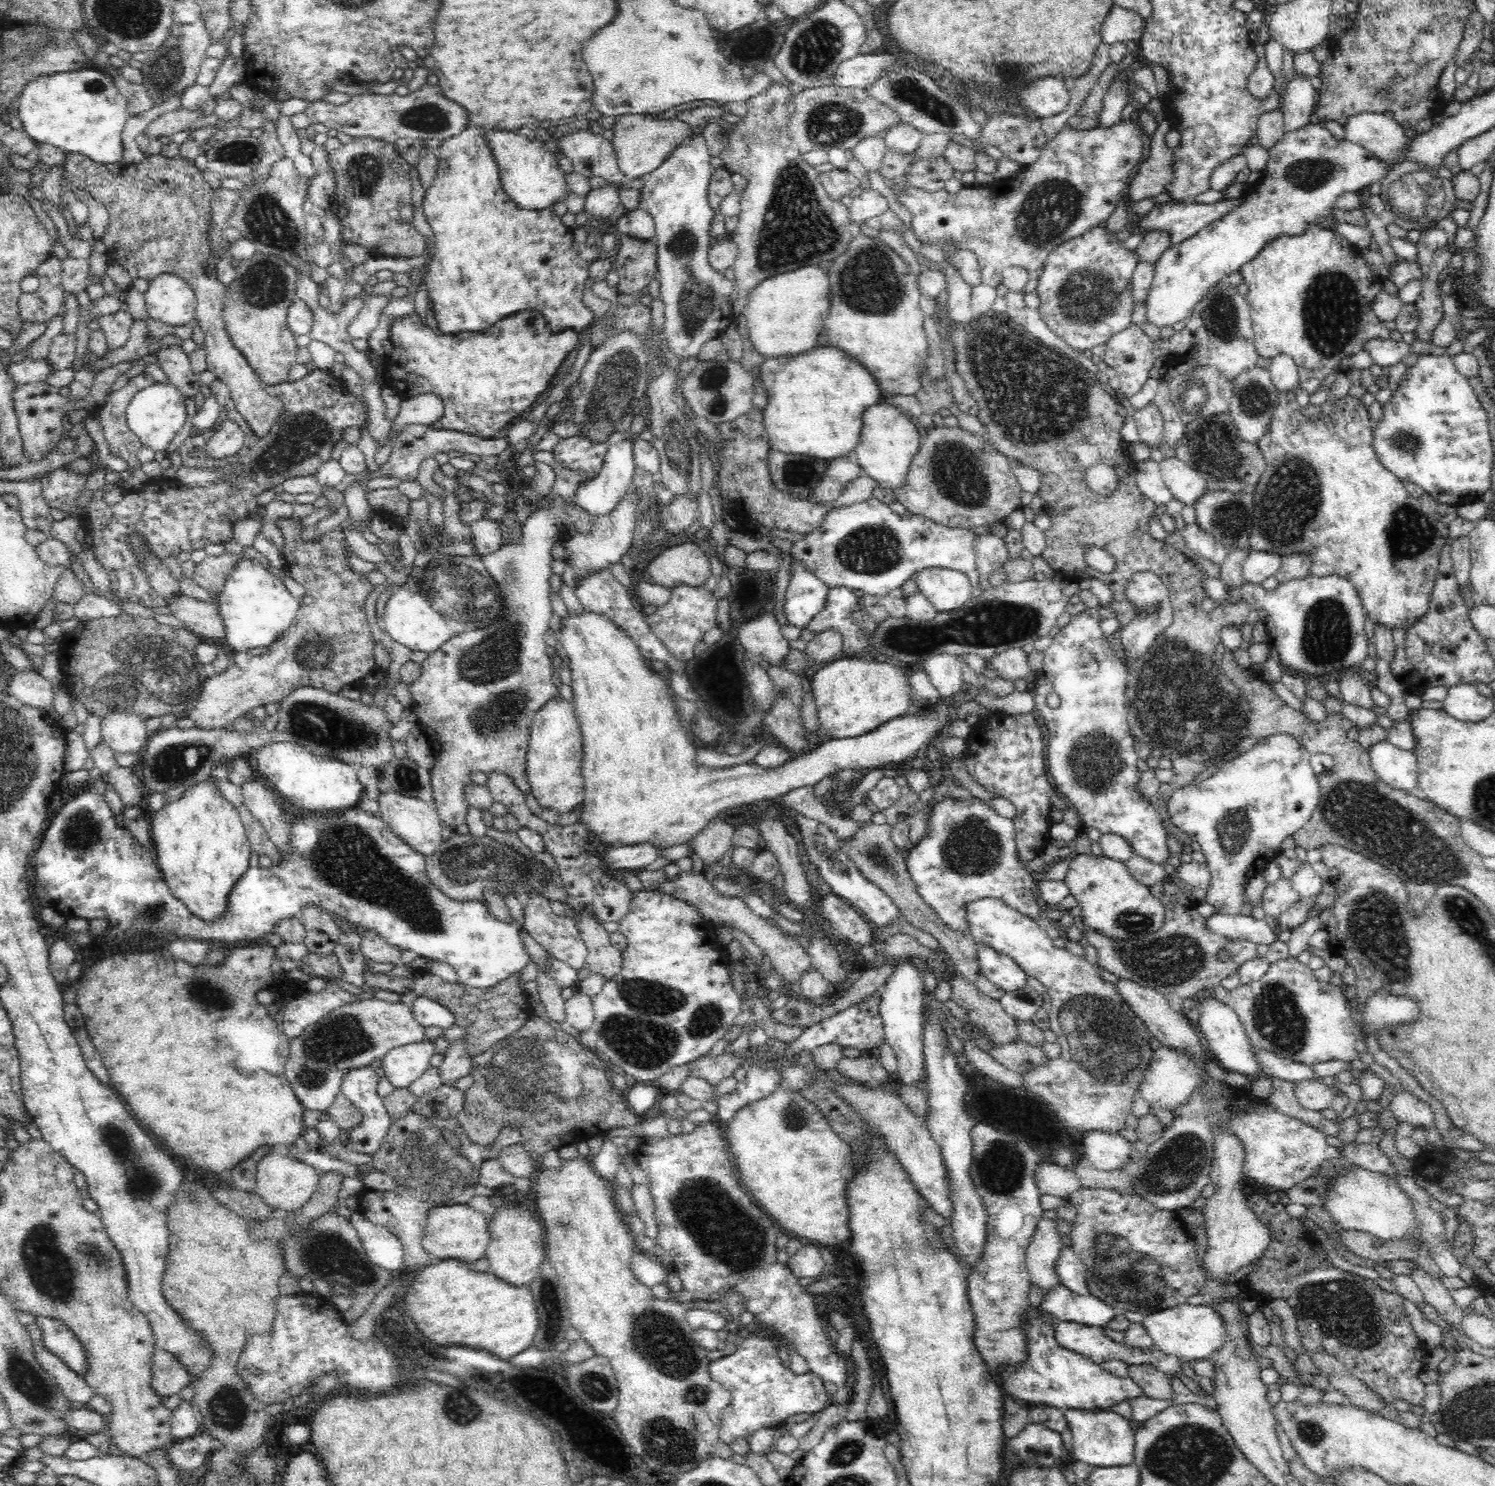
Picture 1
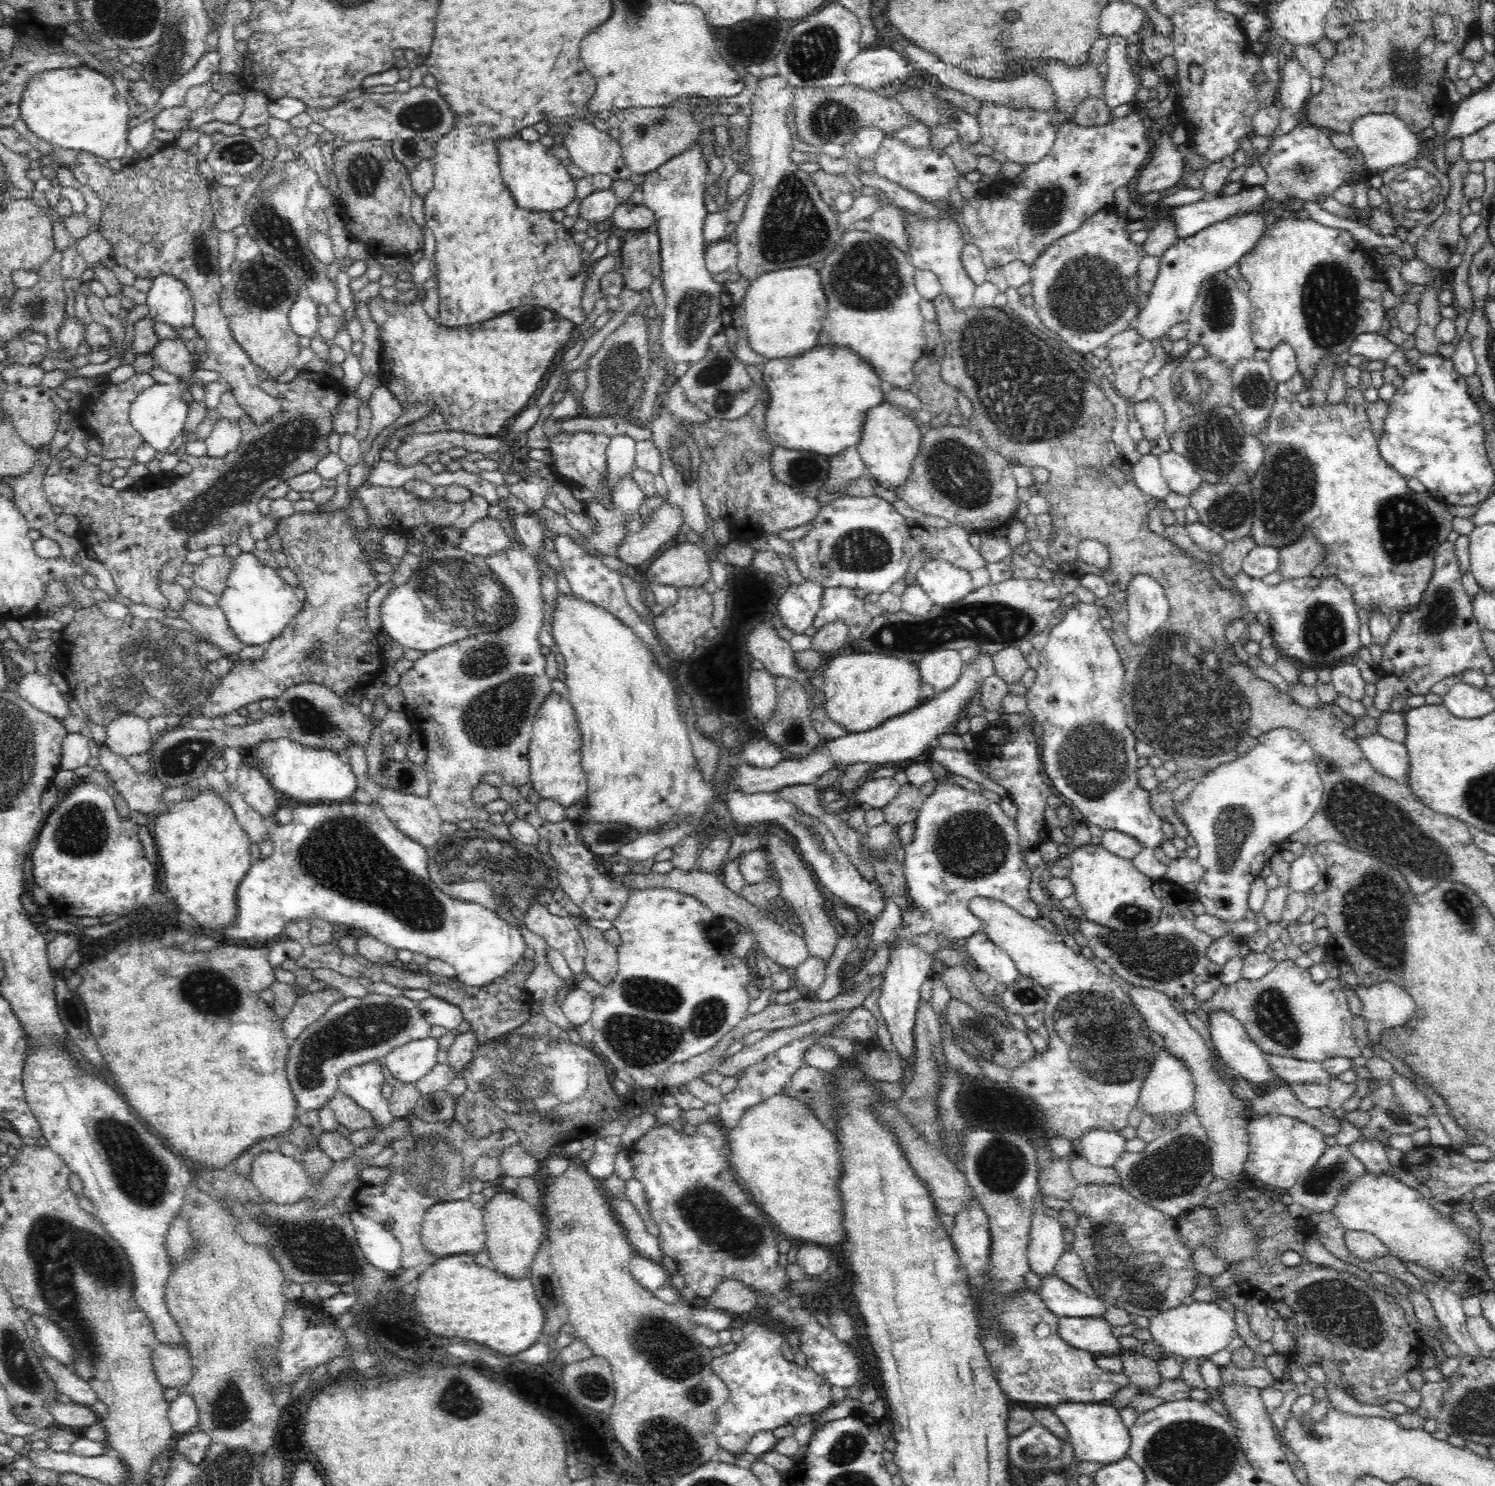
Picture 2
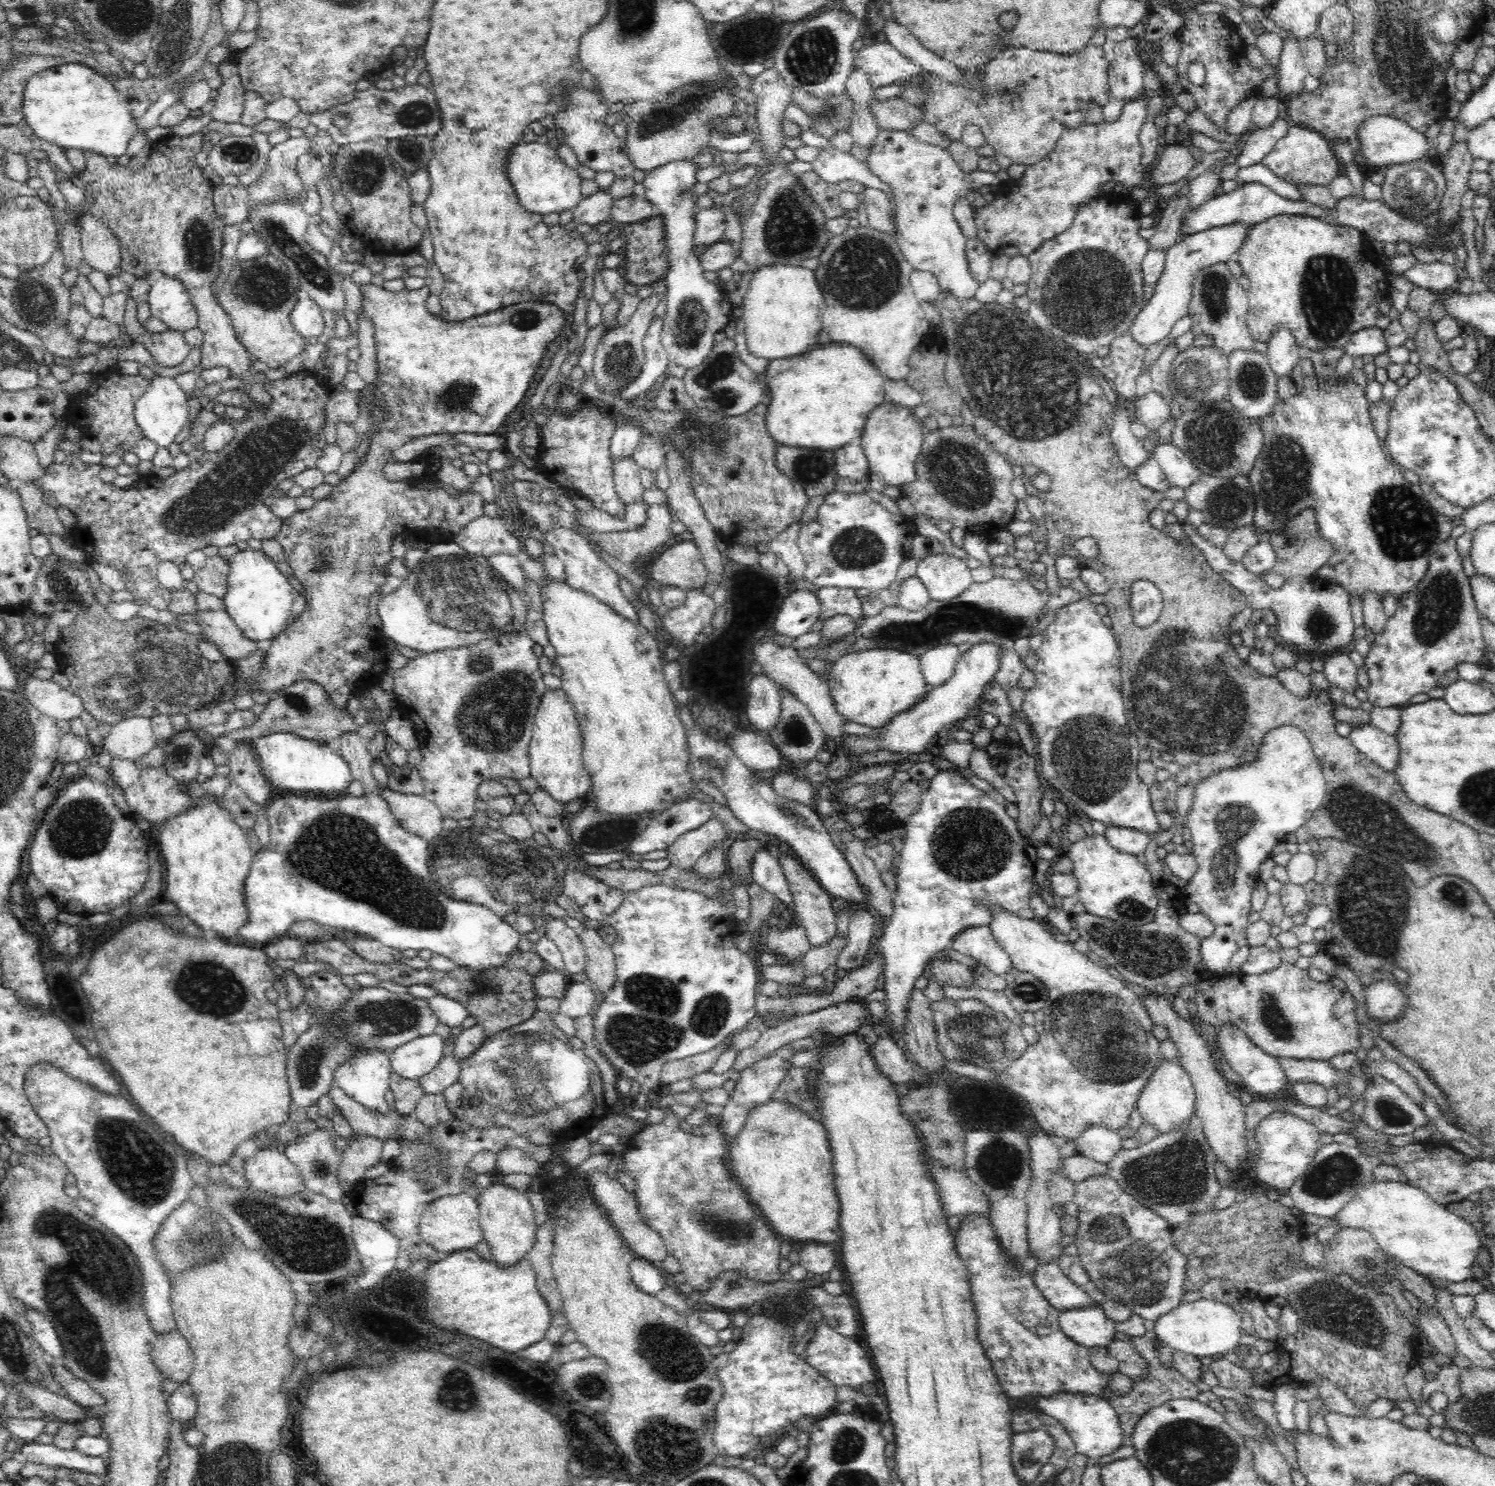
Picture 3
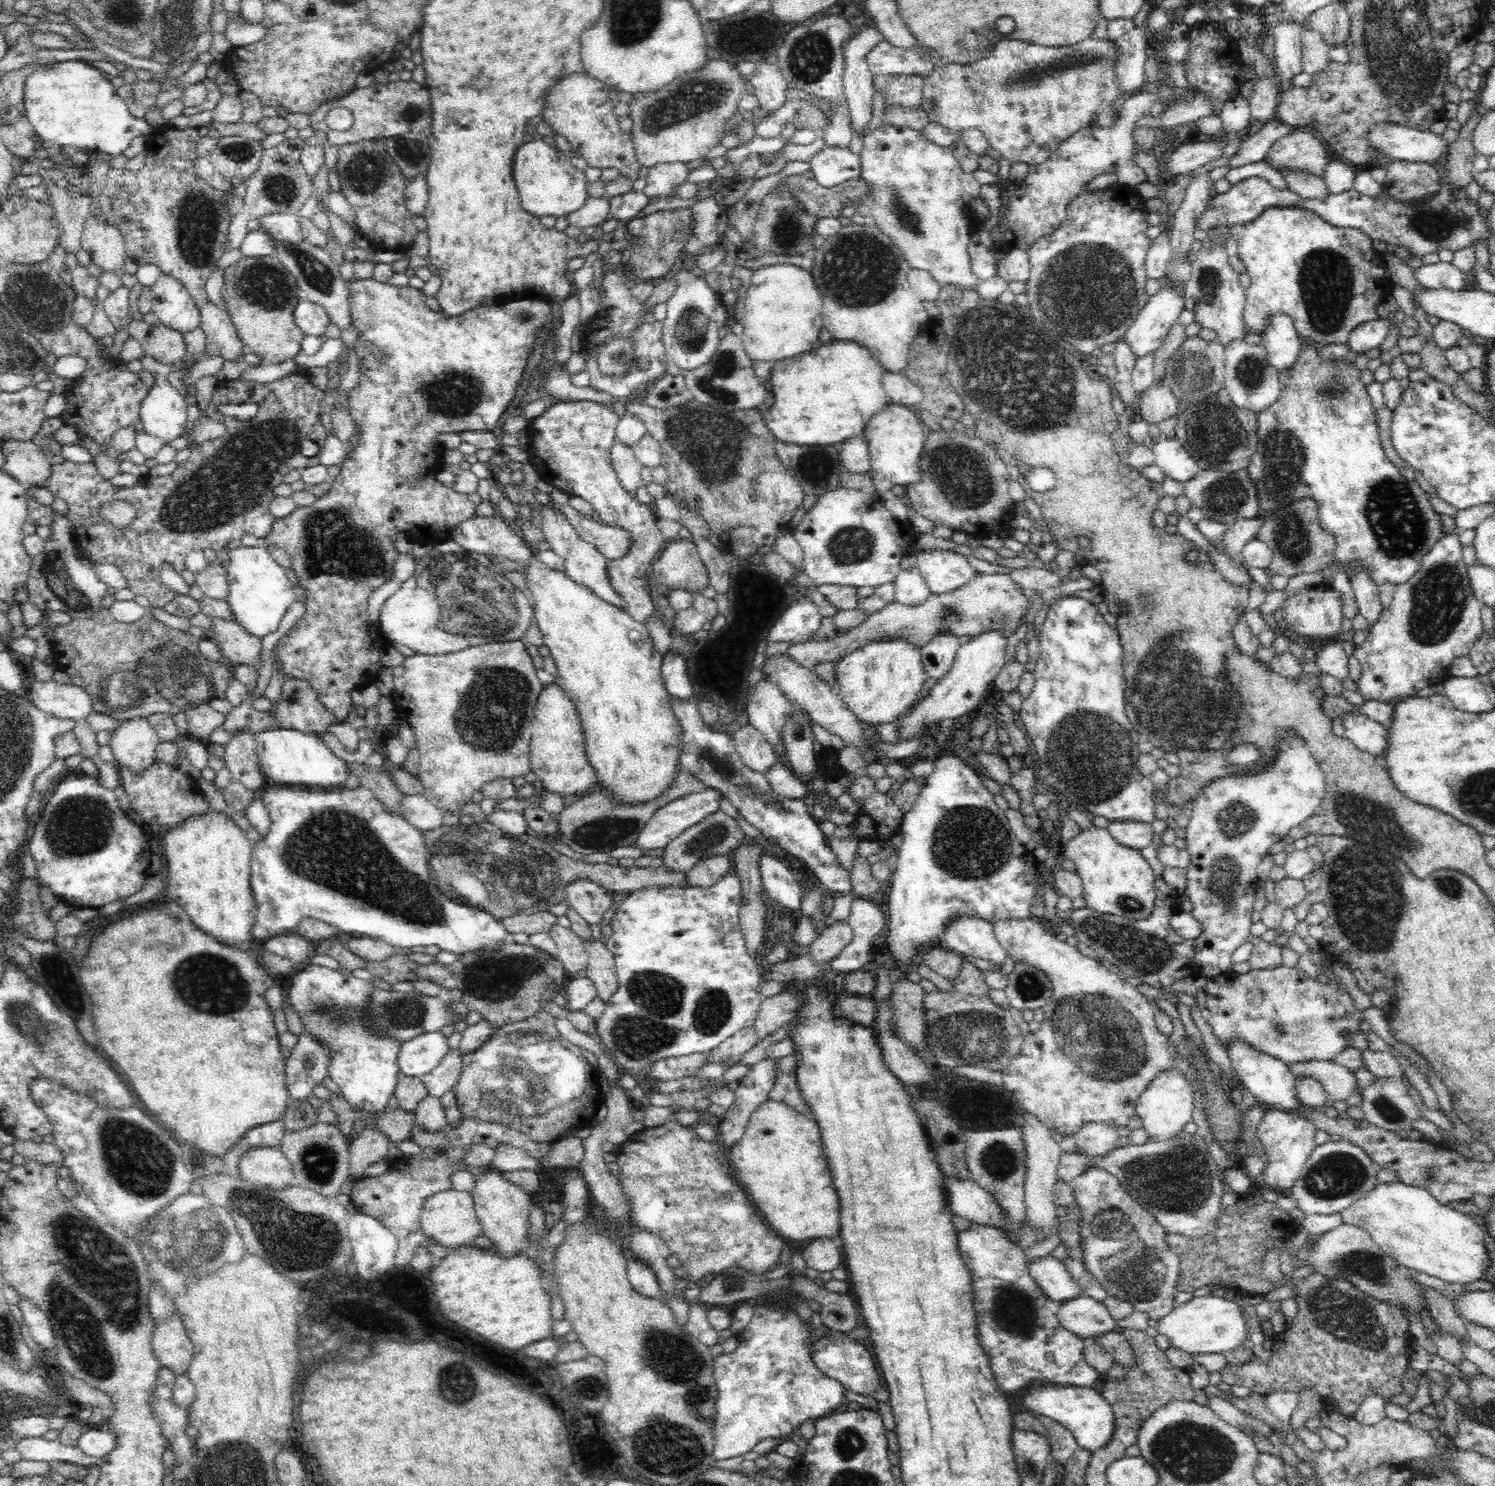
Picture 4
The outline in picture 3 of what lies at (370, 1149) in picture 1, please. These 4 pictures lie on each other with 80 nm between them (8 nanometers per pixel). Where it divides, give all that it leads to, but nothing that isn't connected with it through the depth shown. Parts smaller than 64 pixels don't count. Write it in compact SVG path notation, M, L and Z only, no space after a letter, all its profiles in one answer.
M360 1049L356 1051L351 1059L348 1059L344 1064L340 1064L340 1068L336 1068L334 1074L334 1084L338 1085L351 1099L363 1104L364 1108L369 1111L386 1114L392 1111L393 1108L388 1104L384 1094L390 1089L390 1078L393 1074L393 1069L390 1060L391 1051L372 1049Z

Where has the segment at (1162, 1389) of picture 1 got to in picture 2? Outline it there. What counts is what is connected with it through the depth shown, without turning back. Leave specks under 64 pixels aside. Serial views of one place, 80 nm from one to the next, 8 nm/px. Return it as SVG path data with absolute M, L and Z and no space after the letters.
M1122 1349L1119 1357L1123 1364L1121 1373L1129 1378L1129 1382L1136 1384L1140 1391L1149 1391L1159 1385L1162 1376L1154 1359L1134 1349Z

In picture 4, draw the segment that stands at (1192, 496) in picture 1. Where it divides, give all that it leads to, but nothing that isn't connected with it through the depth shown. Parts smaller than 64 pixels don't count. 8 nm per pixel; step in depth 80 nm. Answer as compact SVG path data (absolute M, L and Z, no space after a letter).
M1162 435L1156 444L1151 444L1151 447L1155 455L1155 464L1166 477L1186 484L1201 470L1176 437L1167 438Z

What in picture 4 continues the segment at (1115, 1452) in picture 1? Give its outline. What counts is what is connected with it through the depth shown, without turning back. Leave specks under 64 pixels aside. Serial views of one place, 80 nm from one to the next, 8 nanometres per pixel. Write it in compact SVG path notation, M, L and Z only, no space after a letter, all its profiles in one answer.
M1039 1384L1022 1389L1018 1396L1018 1404L1024 1410L1041 1418L1048 1418L1062 1424L1073 1433L1080 1448L1091 1454L1104 1448L1114 1436L1114 1412L1110 1404L1098 1389L1074 1385Z

